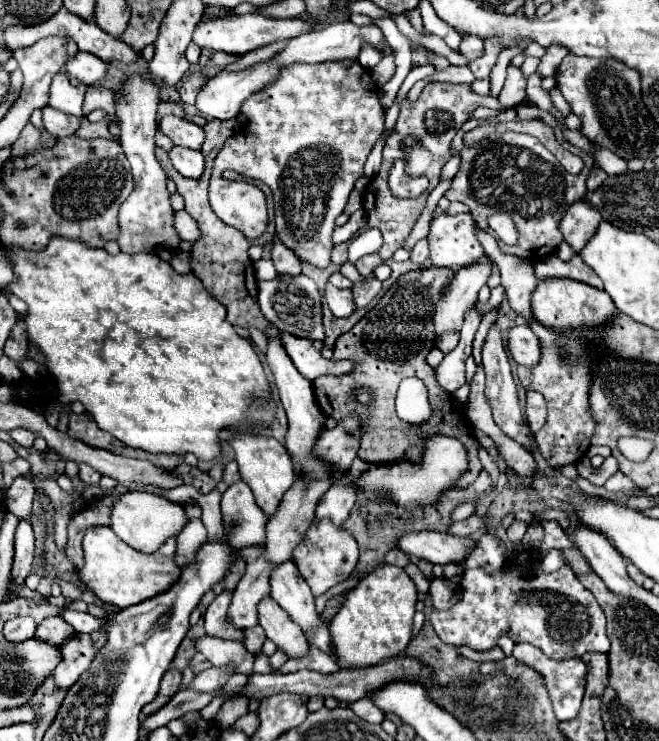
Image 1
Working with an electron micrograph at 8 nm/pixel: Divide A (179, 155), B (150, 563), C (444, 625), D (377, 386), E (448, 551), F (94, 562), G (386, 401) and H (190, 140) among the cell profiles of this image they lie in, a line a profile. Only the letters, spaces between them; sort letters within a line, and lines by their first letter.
A
B F
C
D G
E
H

